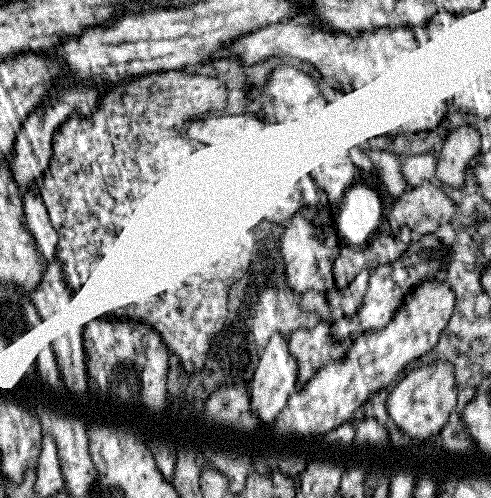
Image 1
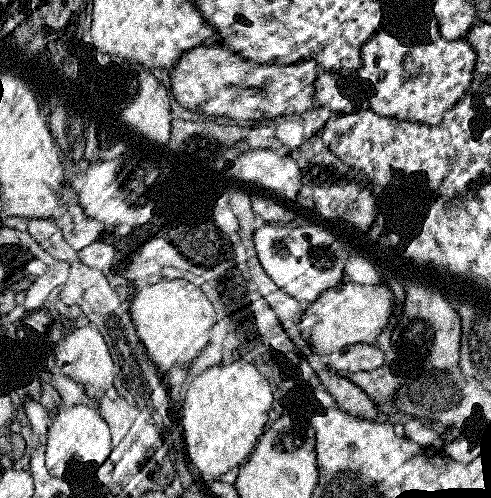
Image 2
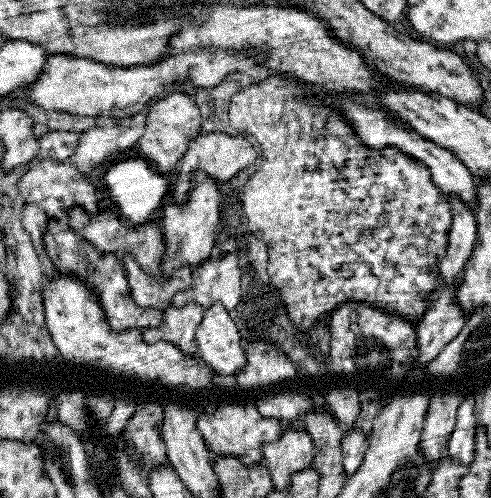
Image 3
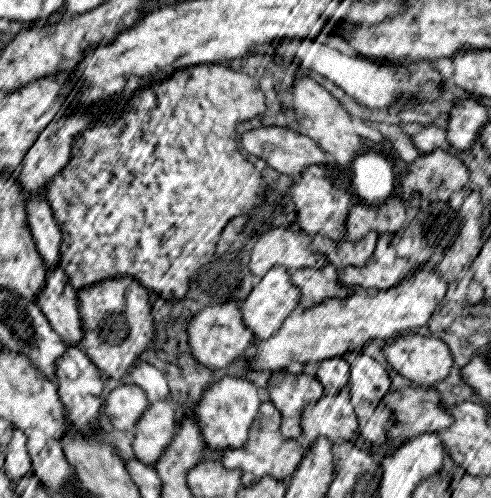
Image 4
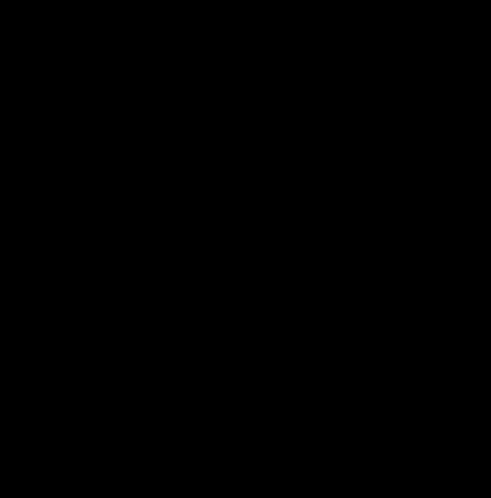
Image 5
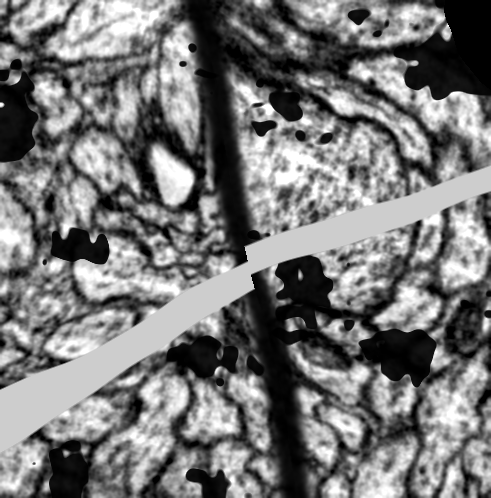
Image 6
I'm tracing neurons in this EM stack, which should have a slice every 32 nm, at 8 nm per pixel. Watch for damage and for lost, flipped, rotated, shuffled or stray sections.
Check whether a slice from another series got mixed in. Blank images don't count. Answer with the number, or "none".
2

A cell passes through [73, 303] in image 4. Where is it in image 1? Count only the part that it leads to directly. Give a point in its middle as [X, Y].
[53, 299]

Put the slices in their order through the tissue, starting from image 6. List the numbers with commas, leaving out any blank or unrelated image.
6, 3, 1, 4

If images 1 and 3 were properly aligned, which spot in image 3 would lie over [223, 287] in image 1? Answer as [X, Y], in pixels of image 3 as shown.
[272, 245]

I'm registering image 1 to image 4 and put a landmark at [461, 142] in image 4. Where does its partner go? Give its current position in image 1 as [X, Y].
[450, 172]

